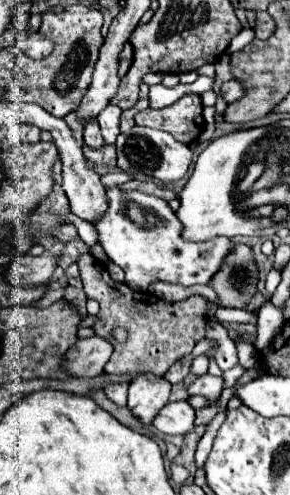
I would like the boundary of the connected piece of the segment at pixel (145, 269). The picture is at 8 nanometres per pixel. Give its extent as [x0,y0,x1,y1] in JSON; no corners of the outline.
[95,186,233,292]

